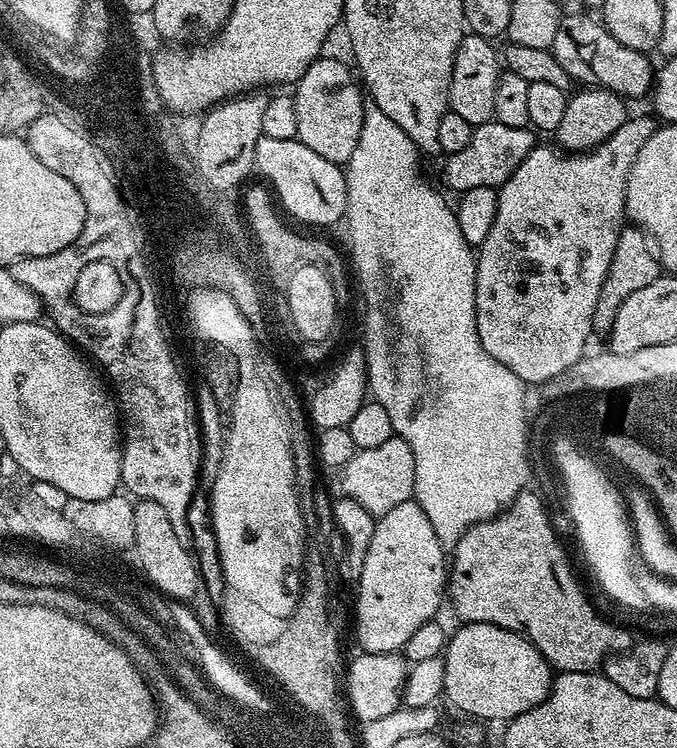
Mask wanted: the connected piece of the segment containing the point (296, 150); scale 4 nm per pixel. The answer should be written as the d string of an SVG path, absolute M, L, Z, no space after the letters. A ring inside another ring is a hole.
M260 137L255 171L265 176L279 207L304 224L336 224L344 220L346 178L344 168L314 154L300 140Z

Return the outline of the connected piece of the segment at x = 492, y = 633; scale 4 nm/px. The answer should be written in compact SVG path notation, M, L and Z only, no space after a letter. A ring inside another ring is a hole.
M464 622L459 626L456 633L449 635L444 649L444 696L458 711L468 715L465 717L480 722L507 722L518 714L526 714L526 710L534 710L547 698L554 669L527 636L493 624Z

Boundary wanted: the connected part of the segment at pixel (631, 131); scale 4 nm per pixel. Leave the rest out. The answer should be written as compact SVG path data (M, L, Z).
M651 115L636 116L628 118L610 139L602 142L592 151L584 151L579 154L565 154L559 147L543 148L537 146L522 158L518 170L510 174L510 178L505 184L500 185L496 197L498 198L498 214L494 214L494 226L490 226L490 234L486 234L486 242L478 245L476 258L476 325L478 326L478 338L482 342L482 350L490 354L506 370L510 370L519 380L523 380L528 386L544 384L550 378L562 374L574 362L578 362L585 355L584 347L588 344L588 339L594 336L592 323L594 322L594 308L598 301L599 290L602 289L603 280L607 271L610 270L610 262L615 252L619 234L626 224L624 215L624 199L626 198L626 182L630 170L634 166L634 158L638 158L638 150L650 142L652 135L656 133L658 124Z

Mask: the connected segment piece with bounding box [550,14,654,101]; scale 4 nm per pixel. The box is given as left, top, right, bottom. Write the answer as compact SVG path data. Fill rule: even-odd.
M568 14L561 15L560 17L560 25L558 26L558 34L554 38L554 42L552 43L552 47L550 51L554 54L554 58L558 58L558 62L562 66L562 70L566 70L566 74L571 76L573 81L580 82L580 80L590 80L586 82L591 82L593 85L608 89L611 92L615 92L617 95L623 98L627 98L629 101L636 100L639 96L647 97L649 93L651 93L654 87L654 64L652 68L652 64L648 61L649 57L645 55L645 53L639 52L638 50L630 50L626 46L622 46L618 42L618 38L614 38L613 36L608 33L608 29L604 27L603 23L599 19L596 20L594 17L595 15L586 14L590 16L568 16Z

